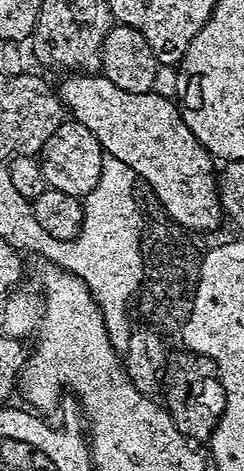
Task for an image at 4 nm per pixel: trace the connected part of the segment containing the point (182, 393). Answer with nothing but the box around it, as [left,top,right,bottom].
[161,349,224,441]

